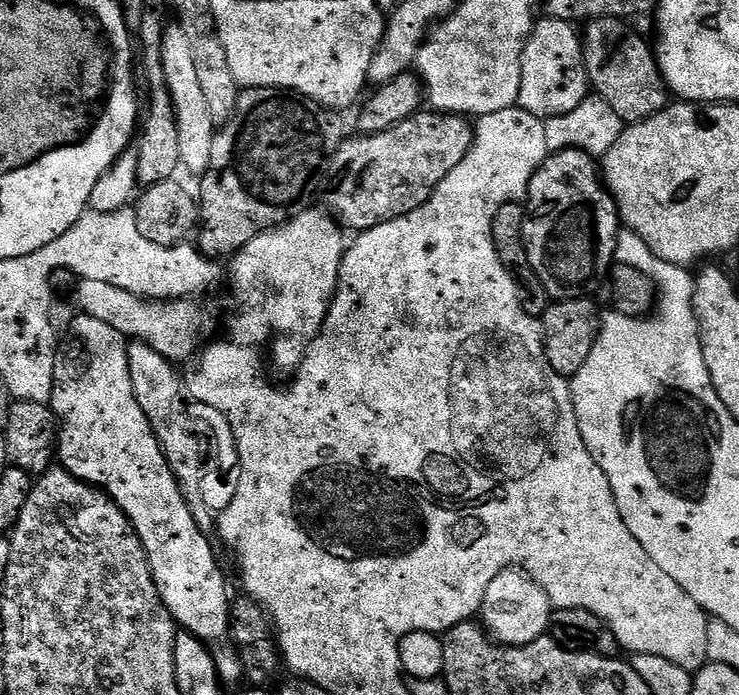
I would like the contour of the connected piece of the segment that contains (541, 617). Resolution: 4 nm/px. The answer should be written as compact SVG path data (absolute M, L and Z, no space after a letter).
M509 566L498 573L484 592L484 601L478 613L483 627L499 643L529 644L549 631L553 606L550 598L540 586L523 570Z

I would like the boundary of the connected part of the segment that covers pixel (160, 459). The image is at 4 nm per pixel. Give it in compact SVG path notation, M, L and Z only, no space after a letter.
M77 315L77 320L72 324L72 337L68 341L61 343L56 349L56 361L54 362L54 374L52 375L52 398L50 407L56 414L58 421L58 460L63 468L74 478L83 480L86 484L91 484L93 488L98 488L102 492L106 492L115 504L122 509L128 516L128 520L134 526L134 530L138 534L138 538L142 542L142 546L148 555L148 565L152 571L154 582L158 586L158 594L162 598L162 602L170 610L173 620L185 632L193 632L199 640L205 642L213 642L212 640L228 640L230 633L228 631L228 610L230 607L230 595L228 596L228 584L224 581L224 572L220 569L220 564L216 561L216 556L212 553L212 544L207 540L205 529L198 526L198 522L194 522L194 518L190 514L188 504L182 498L182 490L178 486L178 482L174 478L174 474L170 470L170 466L166 462L163 450L160 449L158 438L154 434L154 430L150 426L150 422L146 418L146 414L142 410L142 406L138 406L138 398L134 398L134 382L130 382L130 364L128 362L128 344L125 337L120 335L118 330L114 330L114 326L106 326L106 322L102 322L93 316Z

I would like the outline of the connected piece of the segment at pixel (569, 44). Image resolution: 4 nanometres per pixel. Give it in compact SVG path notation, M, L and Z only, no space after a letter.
M544 18L541 21L533 27L524 48L518 104L541 118L570 114L590 94L582 36L567 20Z

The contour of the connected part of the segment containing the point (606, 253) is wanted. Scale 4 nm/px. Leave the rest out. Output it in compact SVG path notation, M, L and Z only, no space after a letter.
M566 148L560 152L553 152L543 165L533 174L532 181L528 184L528 194L526 197L526 216L524 222L524 245L528 251L528 261L534 270L534 274L538 278L538 282L544 291L548 293L553 301L570 300L579 297L588 288L588 283L591 280L596 280L600 275L605 275L606 269L613 263L616 254L616 238L622 231L620 217L616 214L616 201L612 199L607 187L602 183L602 172L598 167L597 161L587 153L580 151L577 148Z

